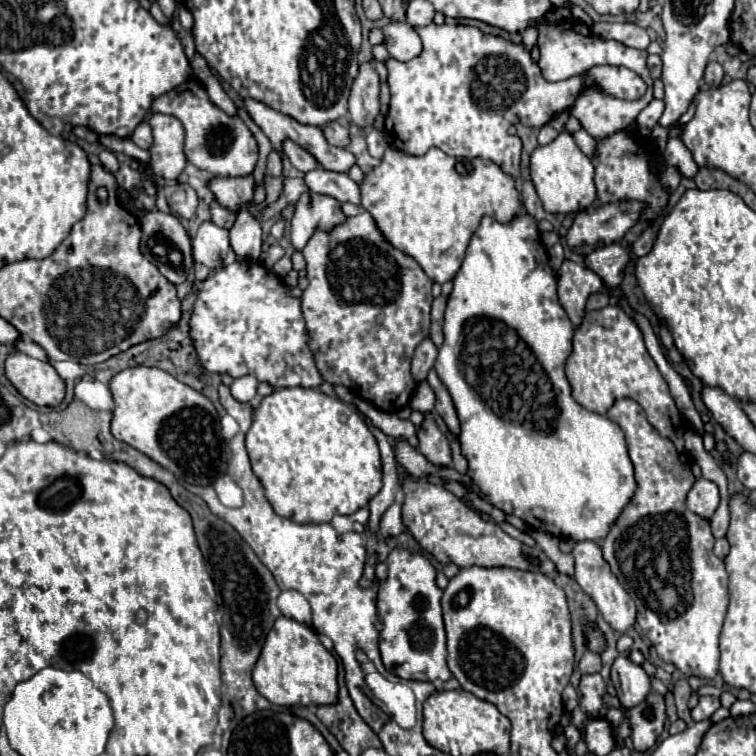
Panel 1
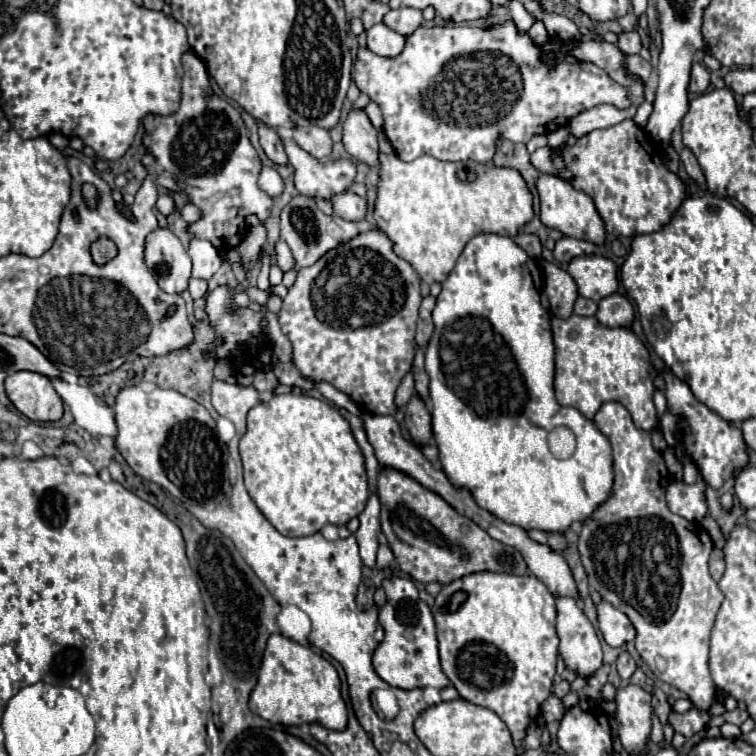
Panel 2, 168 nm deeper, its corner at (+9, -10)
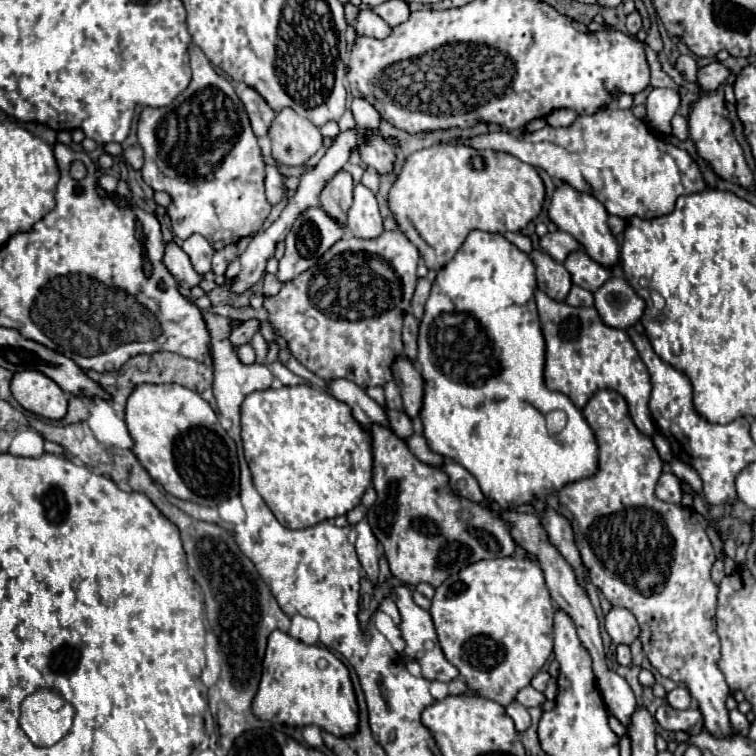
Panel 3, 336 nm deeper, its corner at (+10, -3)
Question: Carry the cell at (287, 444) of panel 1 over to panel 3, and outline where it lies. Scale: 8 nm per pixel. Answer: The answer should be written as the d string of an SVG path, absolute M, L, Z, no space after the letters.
M307 383L251 393L241 405L241 437L259 495L289 529L347 515L371 485L371 433L355 421L349 405Z

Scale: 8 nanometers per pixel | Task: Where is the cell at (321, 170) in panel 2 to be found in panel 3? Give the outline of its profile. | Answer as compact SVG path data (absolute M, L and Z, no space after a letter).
M347 171L335 175L335 179L321 191L321 209L329 213L335 221L345 225L345 213L353 203L353 179Z

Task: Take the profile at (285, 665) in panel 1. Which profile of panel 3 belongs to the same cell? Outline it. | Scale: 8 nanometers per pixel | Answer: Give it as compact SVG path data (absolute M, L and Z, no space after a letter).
M273 631L263 659L263 677L253 701L257 719L281 725L317 725L335 737L349 737L357 729L357 697L349 669L325 647L305 645L283 631Z

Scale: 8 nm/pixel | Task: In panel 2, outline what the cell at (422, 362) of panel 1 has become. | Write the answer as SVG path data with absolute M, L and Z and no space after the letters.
M408 372L402 378L402 384L396 390L396 406L398 408L404 408L414 394L416 394L416 390L414 390L414 376L412 376L412 372Z

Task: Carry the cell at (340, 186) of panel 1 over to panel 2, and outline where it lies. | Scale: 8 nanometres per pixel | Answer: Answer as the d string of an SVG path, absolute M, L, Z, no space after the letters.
M350 190L332 196L328 202L334 208L334 214L338 214L344 220L362 220L366 214L366 200Z

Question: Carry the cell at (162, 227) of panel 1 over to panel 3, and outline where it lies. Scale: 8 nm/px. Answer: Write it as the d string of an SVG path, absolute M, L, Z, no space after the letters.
M167 243L167 247L165 247L165 259L163 261L165 261L167 269L171 271L171 275L175 277L175 281L179 283L179 287L183 287L183 289L197 287L199 281L205 279L203 275L199 275L193 269L187 253L179 245L175 245L175 243Z

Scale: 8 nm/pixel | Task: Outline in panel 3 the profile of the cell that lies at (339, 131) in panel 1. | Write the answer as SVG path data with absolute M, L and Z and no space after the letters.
M293 109L275 113L267 139L271 141L271 155L277 165L301 165L323 147L319 129Z

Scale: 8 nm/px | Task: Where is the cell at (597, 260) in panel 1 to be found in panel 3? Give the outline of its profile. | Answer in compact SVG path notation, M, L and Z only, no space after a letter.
M583 249L569 253L569 257L565 259L563 265L569 271L571 281L591 293L595 293L611 277L611 271L607 267L595 263Z

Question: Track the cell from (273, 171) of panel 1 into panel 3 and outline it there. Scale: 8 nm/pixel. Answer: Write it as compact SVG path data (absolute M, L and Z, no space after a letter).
M269 165L269 167L267 167L265 189L267 189L267 199L269 199L271 205L277 205L277 203L283 199L283 195L285 195L285 185L283 185L279 167L275 167L275 165Z

